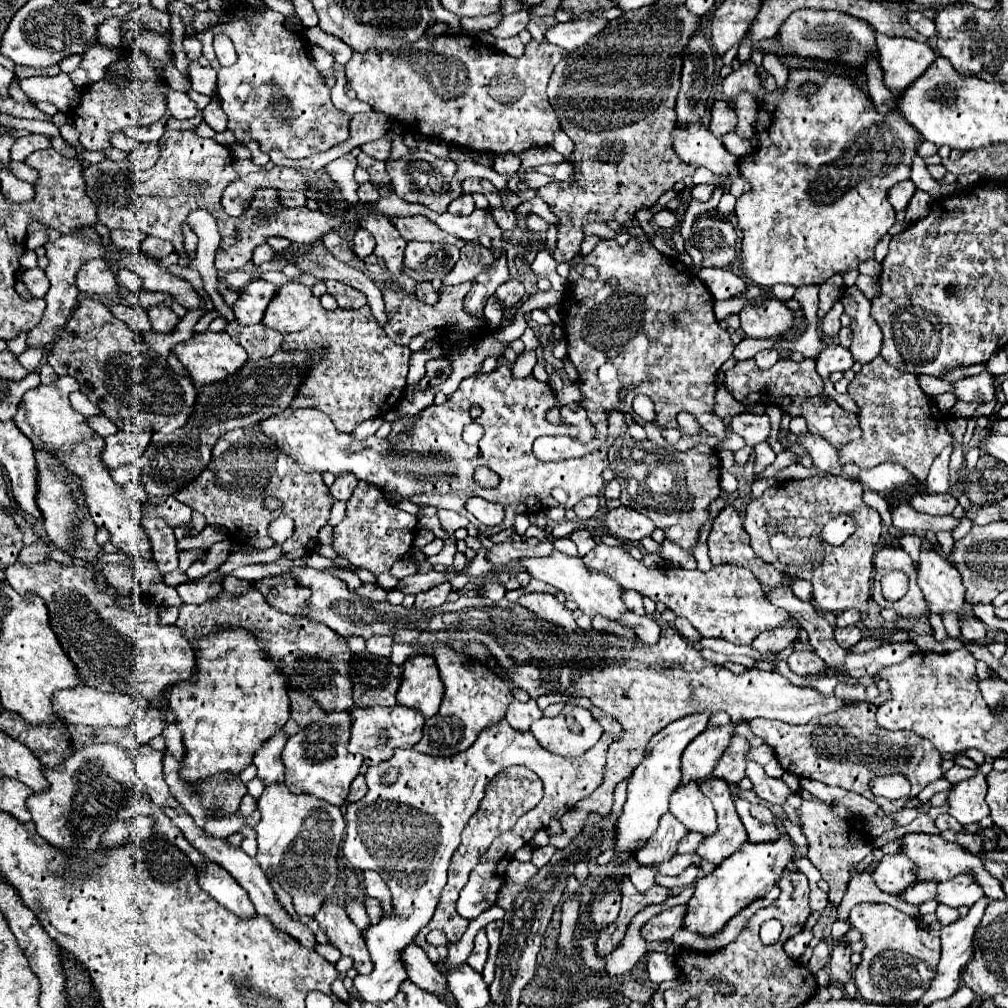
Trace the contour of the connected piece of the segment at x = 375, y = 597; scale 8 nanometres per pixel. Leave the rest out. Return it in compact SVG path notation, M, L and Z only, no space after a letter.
M362 583L358 589L356 589L358 595L370 599L370 601L386 601L386 591L374 583Z

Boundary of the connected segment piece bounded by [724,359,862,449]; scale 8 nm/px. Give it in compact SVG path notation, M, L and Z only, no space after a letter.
M754 359L738 361L724 379L724 387L732 393L732 397L742 405L776 405L784 415L804 417L808 423L808 431L812 435L824 437L834 449L842 449L846 443L860 439L862 429L858 425L858 415L844 411L832 401L824 391L824 381L816 373L814 359L802 359L794 363L790 359L780 359L770 369L758 369Z

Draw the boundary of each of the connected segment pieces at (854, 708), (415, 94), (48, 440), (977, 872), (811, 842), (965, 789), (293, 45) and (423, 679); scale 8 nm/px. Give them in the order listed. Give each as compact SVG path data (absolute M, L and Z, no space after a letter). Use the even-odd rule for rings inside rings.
M858 701L834 713L820 715L806 725L784 725L780 721L768 721L768 719L752 719L748 725L754 735L764 739L764 743L768 743L774 749L776 759L784 771L798 777L822 781L826 785L836 785L846 791L854 791L878 803L886 815L898 811L908 799L916 797L928 783L942 777L940 769L942 757L938 749L928 739L922 739L912 731L878 729L876 707L866 701ZM894 773L900 773L910 781L912 789L908 797L890 801L870 793L868 783L872 777Z
M440 35L434 39L422 37L412 45L400 47L398 55L388 51L354 51L346 63L346 81L360 101L368 103L374 111L388 115L392 121L418 131L424 137L460 145L478 153L522 153L530 147L546 147L552 143L554 133L560 131L558 117L548 103L546 85L552 69L568 57L568 51L546 41L530 41L520 59L508 57L500 51L482 51L468 35Z
M60 377L52 385L40 385L40 387L28 391L20 403L20 409L14 417L14 421L16 421L18 429L32 441L32 445L36 449L48 449L50 453L56 453L56 457L60 457L60 461L64 463L64 467L68 467L68 471L72 471L84 479L86 505L92 513L96 527L108 529L112 533L112 539L110 539L112 545L118 551L124 551L136 559L152 561L152 553L150 553L152 547L150 547L150 539L142 527L140 509L132 507L126 501L124 489L118 483L114 483L108 467L100 459L100 455L104 451L104 439L94 429L90 429L86 417L70 405L68 395L72 391L78 391L78 387L80 385L76 379Z
M910 833L910 835L904 835L902 837L902 847L900 847L900 853L912 857L912 861L916 861L916 873L920 873L920 879L924 881L948 881L948 879L954 879L956 875L962 875L962 873L970 873L974 877L974 881L980 885L980 889L984 891L984 897L988 899L996 899L996 901L1002 901L1006 899L1004 891L1002 891L1002 883L998 879L994 879L980 857L968 853L964 847L960 847L958 843L946 843L940 835L924 835L924 833Z
M816 799L802 801L798 815L802 817L802 833L808 839L808 855L806 857L822 873L822 879L828 883L828 887L830 887L828 901L832 905L840 905L854 865L858 865L872 851L872 843L870 843L872 839L866 831L866 821L864 821L864 817L850 813L844 807L826 805Z
M976 773L974 777L960 781L948 795L950 803L948 815L958 819L962 825L982 821L984 817L988 817L988 805L984 801L986 791L988 785L984 773Z
M234 3L226 11L228 19L196 33L196 37L202 41L204 49L202 55L210 61L210 65L218 71L218 99L220 105L228 117L228 129L236 135L236 141L256 141L260 145L260 151L270 153L272 149L282 151L290 159L302 159L314 153L328 151L330 147L342 143L348 139L348 125L350 115L338 111L330 101L330 89L326 87L326 81L318 77L318 69L312 65L306 43L286 27L286 17L276 11L254 11L250 5ZM216 33L224 33L232 39L238 61L232 67L222 67L214 55L212 49L212 37Z
M416 655L402 665L402 683L398 689L398 703L420 711L424 717L438 713L444 697L444 683L440 681L438 665L432 655Z

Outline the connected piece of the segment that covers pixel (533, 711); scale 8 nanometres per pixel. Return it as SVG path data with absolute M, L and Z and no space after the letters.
M534 699L526 701L526 703L520 703L520 701L512 701L506 709L506 719L508 723L514 727L514 729L520 729L520 731L528 731L532 721L540 719L542 717L542 711L540 707L536 705Z

